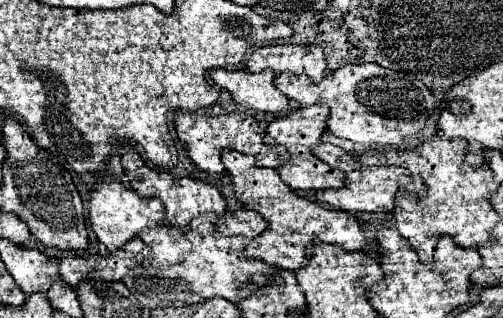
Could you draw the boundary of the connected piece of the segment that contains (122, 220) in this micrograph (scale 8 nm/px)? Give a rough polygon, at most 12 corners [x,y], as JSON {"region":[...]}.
{"region":[[118,180],[90,194],[90,224],[108,252],[162,226],[160,200]]}

